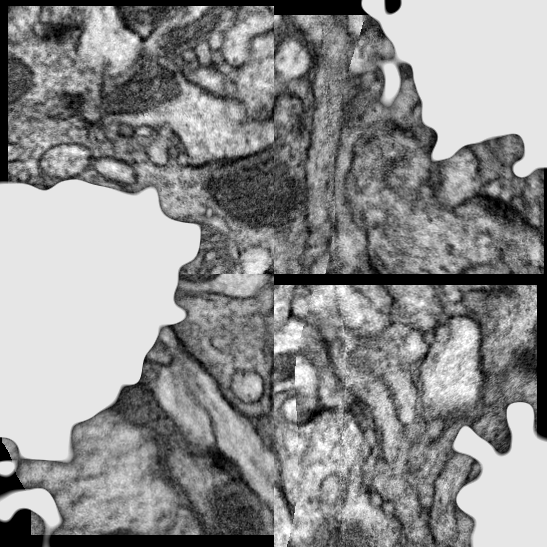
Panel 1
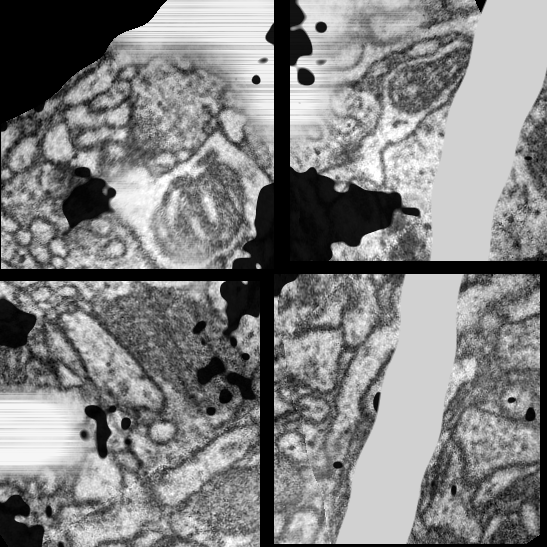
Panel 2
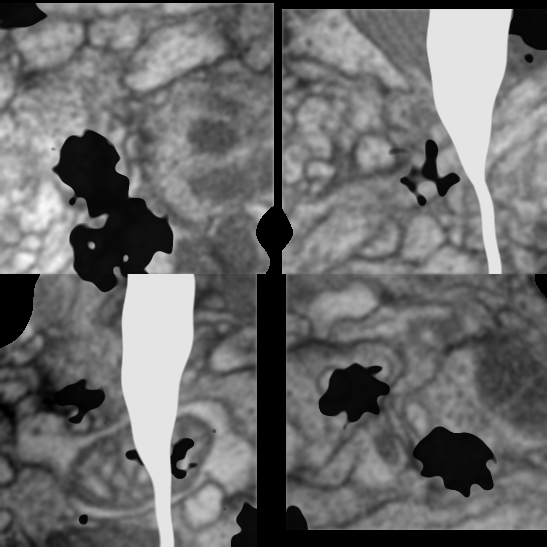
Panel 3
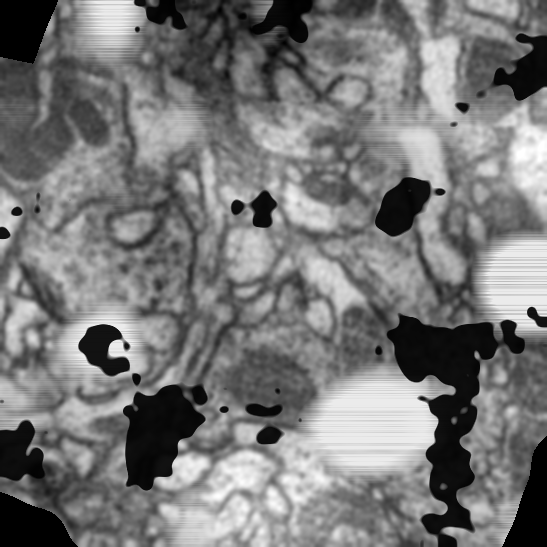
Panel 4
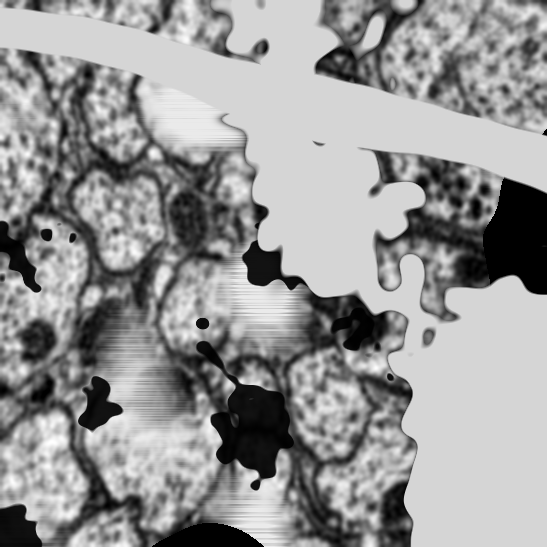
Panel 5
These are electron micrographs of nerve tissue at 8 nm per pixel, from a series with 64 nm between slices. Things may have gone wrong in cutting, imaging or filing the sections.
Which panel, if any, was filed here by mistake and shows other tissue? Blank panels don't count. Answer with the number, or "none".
5

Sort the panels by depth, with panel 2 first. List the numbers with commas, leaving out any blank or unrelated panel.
2, 3, 1, 4

